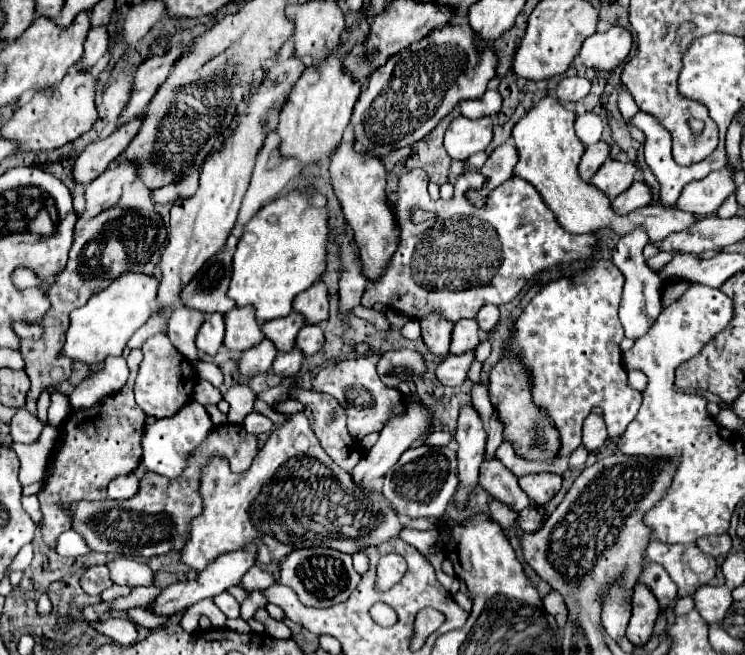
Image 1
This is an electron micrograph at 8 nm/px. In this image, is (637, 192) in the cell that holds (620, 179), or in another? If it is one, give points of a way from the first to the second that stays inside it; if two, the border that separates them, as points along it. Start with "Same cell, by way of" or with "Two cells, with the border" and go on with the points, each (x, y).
Two cells, with the border (611, 200), (614, 200), (616, 197), (618, 197), (620, 193), (627, 191), (628, 187), (630, 187), (630, 185), (632, 185), (632, 183), (636, 179)

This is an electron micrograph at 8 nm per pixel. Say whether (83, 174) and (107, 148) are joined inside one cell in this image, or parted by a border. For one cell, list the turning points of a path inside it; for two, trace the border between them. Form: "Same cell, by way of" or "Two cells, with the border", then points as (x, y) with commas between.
Same cell, by way of (91, 158)

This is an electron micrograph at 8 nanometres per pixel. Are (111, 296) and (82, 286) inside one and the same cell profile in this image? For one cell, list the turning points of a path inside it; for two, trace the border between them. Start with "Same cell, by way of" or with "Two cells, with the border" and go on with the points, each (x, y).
Two cells, with the border (71, 312), (83, 307), (92, 295), (109, 287), (113, 280), (119, 279), (121, 274), (125, 272)

